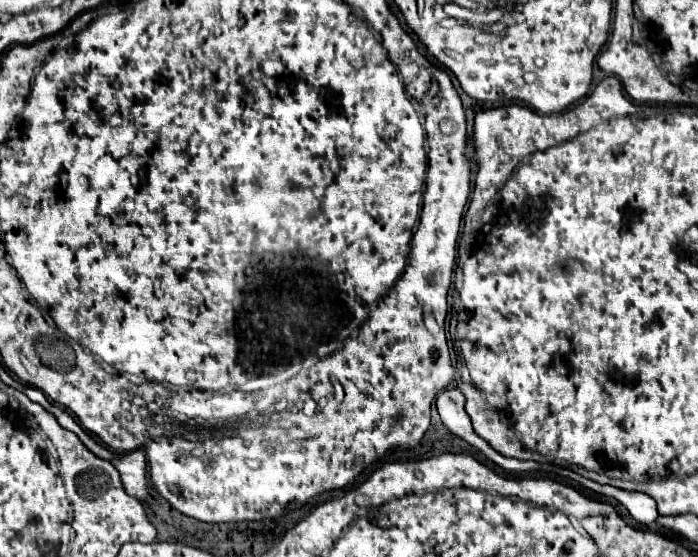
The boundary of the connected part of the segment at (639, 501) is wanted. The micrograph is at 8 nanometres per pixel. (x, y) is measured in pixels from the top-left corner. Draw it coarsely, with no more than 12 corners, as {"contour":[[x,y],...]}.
{"contour":[[574,472],[570,478],[602,496],[616,498],[636,522],[658,518],[656,502],[648,494],[602,486]]}

